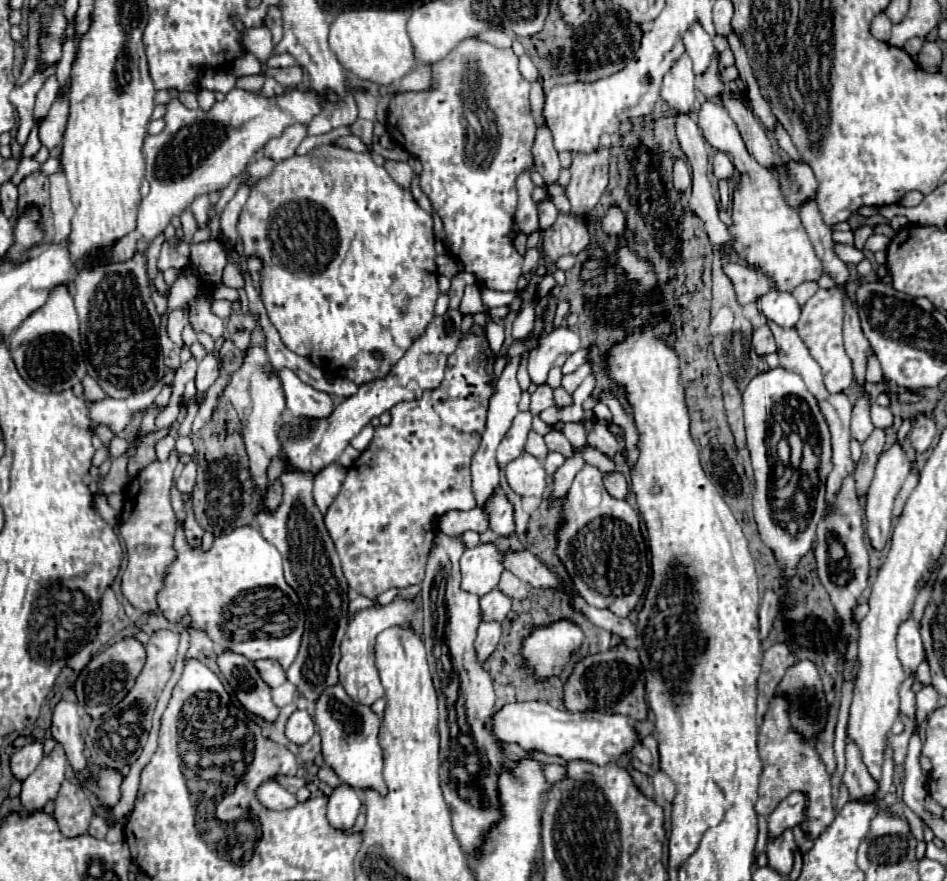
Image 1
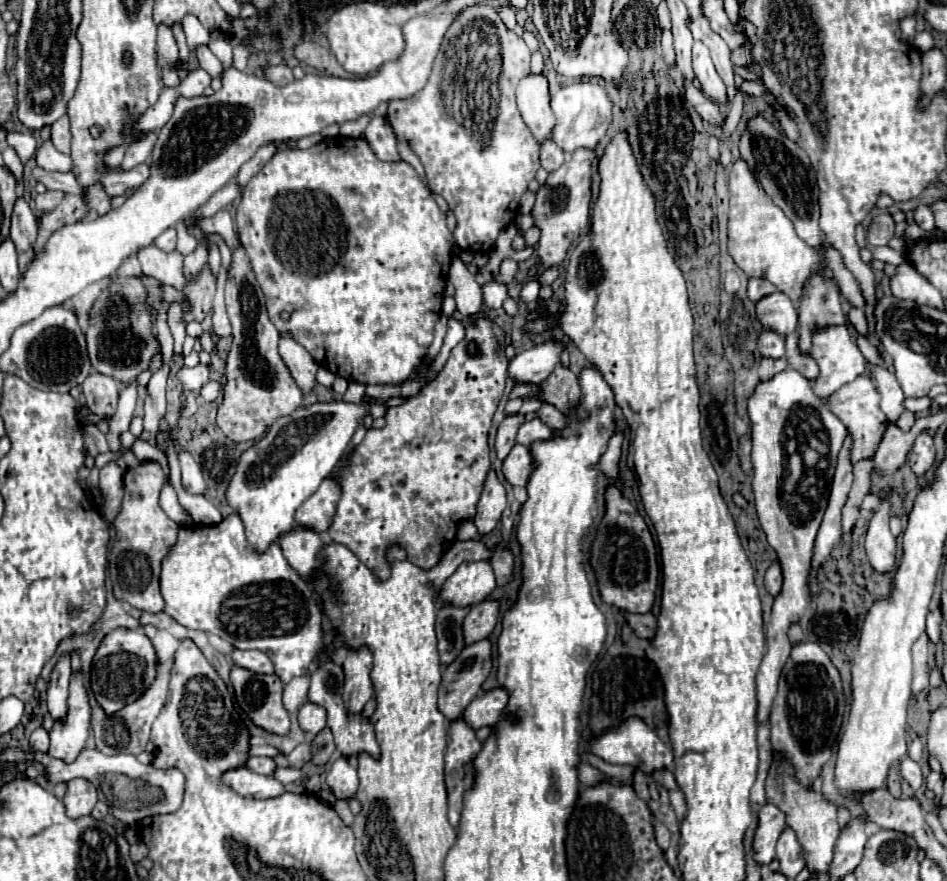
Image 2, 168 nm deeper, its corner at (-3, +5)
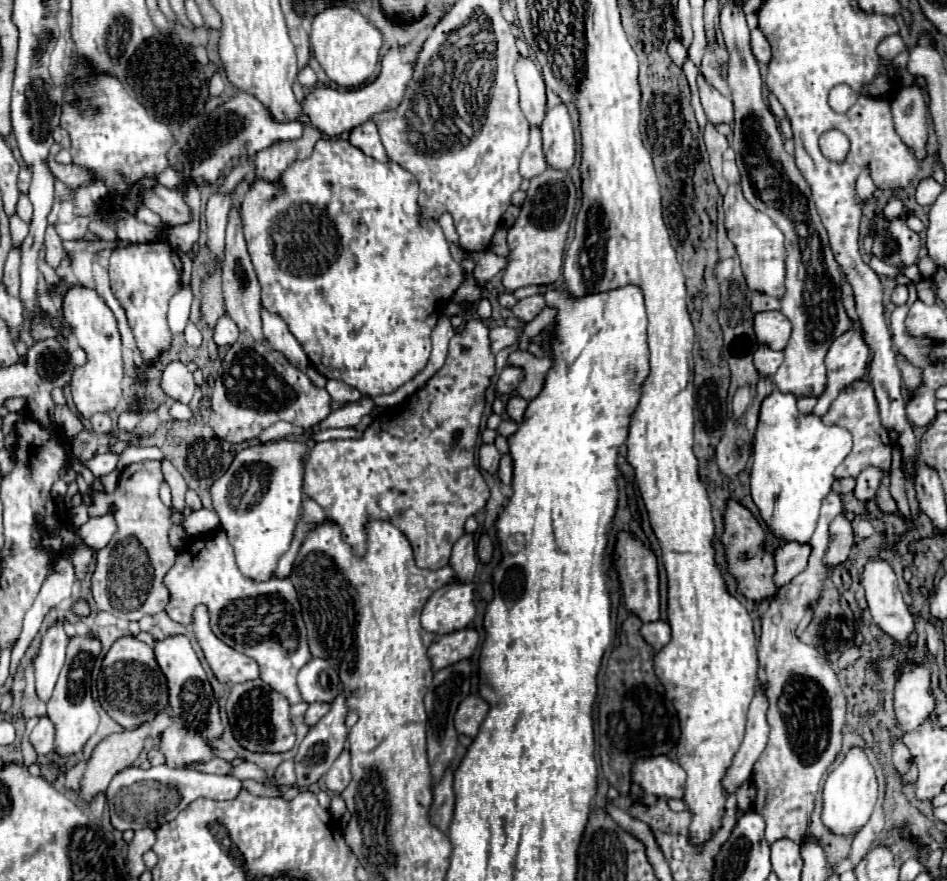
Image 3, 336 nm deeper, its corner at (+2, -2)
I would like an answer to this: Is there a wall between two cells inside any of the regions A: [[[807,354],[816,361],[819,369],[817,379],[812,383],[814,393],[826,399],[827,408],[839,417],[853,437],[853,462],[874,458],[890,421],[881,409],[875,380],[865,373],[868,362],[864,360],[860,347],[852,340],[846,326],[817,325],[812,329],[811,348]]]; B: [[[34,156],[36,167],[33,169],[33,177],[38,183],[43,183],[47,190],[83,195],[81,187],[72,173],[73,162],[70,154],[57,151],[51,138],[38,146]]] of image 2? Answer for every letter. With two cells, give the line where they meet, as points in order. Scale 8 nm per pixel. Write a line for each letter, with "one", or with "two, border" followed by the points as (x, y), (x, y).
A: two, border (864, 374), (860, 374), (846, 382), (826, 399)
B: two, border (36, 166), (41, 166), (46, 170), (71, 172)

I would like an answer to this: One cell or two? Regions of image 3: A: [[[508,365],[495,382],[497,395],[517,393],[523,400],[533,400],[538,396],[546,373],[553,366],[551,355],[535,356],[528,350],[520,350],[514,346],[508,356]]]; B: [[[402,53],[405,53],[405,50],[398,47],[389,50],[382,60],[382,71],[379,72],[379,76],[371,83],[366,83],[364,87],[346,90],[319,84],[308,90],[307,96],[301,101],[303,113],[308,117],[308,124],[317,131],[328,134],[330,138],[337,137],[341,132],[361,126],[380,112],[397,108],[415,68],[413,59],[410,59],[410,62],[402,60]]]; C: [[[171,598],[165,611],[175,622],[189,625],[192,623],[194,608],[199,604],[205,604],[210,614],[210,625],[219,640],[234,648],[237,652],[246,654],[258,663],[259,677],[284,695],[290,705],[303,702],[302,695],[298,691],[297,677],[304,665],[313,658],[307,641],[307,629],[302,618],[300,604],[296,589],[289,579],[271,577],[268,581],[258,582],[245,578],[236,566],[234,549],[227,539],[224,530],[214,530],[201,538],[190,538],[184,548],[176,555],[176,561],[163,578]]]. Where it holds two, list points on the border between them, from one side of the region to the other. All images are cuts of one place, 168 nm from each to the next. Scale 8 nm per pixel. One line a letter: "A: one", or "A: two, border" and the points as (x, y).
A: two, border (508, 365), (515, 365), (522, 372), (521, 379), (517, 385), (517, 392)
B: one
C: one

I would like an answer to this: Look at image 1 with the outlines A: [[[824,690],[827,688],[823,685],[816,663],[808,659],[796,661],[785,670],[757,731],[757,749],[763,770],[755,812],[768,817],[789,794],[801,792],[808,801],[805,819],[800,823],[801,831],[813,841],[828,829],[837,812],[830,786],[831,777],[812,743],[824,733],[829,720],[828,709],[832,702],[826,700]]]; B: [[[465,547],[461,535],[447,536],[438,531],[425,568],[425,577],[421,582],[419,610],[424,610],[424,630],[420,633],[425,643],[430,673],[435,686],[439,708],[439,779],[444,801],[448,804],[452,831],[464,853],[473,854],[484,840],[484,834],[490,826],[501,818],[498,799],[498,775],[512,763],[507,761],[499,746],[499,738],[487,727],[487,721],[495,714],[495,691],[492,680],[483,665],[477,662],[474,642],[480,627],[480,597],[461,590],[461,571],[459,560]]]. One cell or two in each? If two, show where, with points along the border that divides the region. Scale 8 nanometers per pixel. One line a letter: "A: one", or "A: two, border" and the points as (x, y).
A: two, border (775, 697), (783, 696), (787, 700), (789, 726), (805, 740), (811, 742)
B: one

